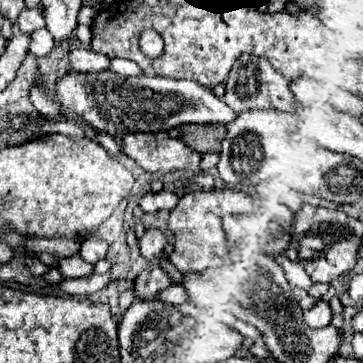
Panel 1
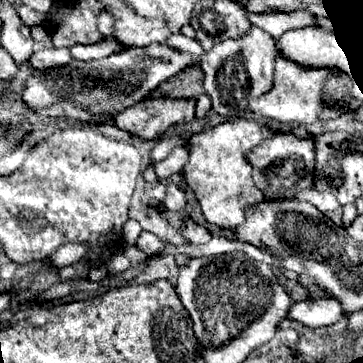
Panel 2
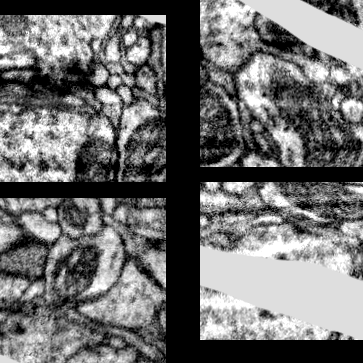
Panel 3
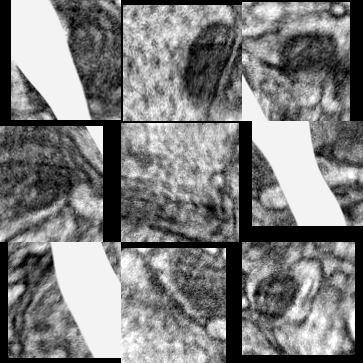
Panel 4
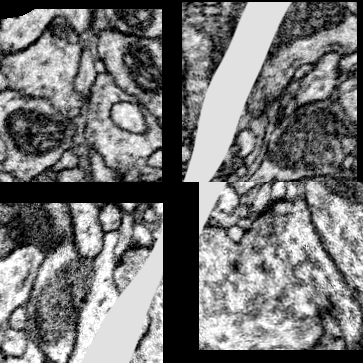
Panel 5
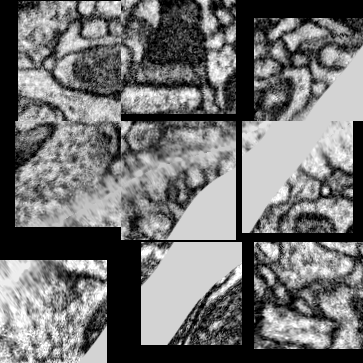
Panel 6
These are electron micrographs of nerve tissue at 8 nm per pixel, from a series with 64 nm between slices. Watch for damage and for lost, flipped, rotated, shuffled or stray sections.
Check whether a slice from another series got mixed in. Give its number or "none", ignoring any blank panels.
none

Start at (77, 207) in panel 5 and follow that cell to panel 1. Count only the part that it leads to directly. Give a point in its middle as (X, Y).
(156, 152)

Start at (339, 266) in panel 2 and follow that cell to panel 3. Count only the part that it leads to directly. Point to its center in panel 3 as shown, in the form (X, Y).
(325, 157)

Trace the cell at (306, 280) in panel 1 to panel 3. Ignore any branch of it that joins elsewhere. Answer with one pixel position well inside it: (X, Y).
(26, 351)

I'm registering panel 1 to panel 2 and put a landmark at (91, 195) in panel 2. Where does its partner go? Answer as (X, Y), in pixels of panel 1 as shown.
(73, 200)

